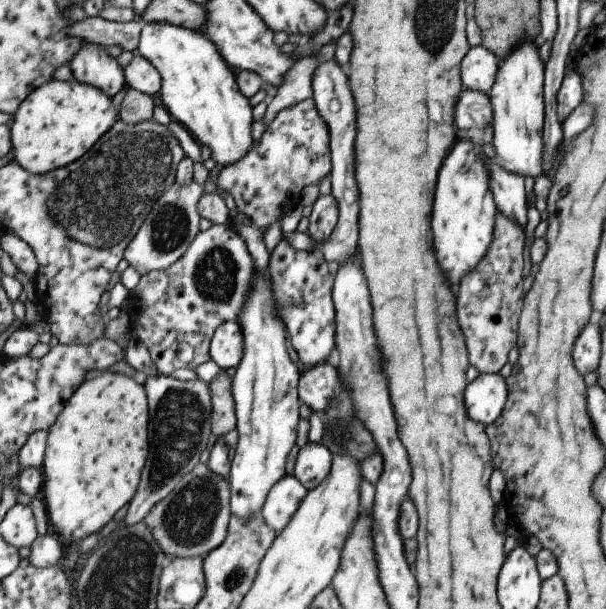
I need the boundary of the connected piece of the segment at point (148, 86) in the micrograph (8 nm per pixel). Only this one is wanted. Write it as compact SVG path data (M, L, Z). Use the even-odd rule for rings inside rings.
M134 53L130 63L123 67L125 85L148 96L156 96L161 87L158 71L144 57Z

